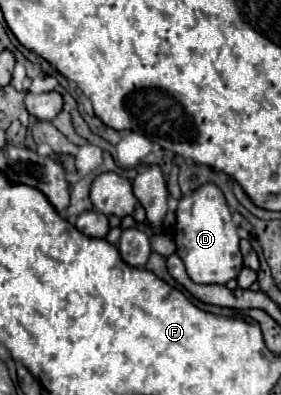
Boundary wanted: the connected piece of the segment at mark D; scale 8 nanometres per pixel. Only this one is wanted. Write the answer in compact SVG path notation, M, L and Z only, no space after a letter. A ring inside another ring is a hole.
M206 183L202 187L198 187L192 195L184 195L178 201L176 225L174 225L174 243L176 243L176 253L184 261L188 277L194 283L226 285L230 279L236 279L238 273L242 271L242 255L240 255L240 249L238 249L238 227L232 221L230 209L228 209L226 199L224 199L224 193L214 183Z

